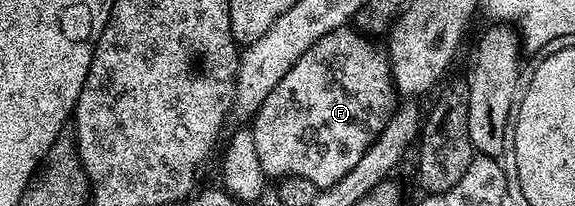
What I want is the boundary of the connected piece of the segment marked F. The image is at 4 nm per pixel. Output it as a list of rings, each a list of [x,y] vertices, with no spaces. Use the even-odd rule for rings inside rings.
[[[345,26],[343,28],[335,28],[330,34],[318,38],[318,42],[314,42],[314,46],[310,46],[310,50],[306,50],[306,54],[302,54],[298,58],[298,62],[294,62],[294,66],[290,66],[286,78],[282,78],[282,82],[278,82],[278,86],[274,86],[274,90],[270,90],[266,102],[262,102],[262,106],[257,110],[250,124],[254,138],[254,147],[258,154],[258,162],[261,163],[261,170],[264,172],[265,177],[272,178],[272,176],[276,176],[275,178],[283,178],[286,176],[301,176],[310,182],[314,182],[317,189],[331,188],[332,185],[337,185],[339,180],[362,158],[364,152],[380,133],[386,118],[385,114],[383,116],[383,112],[387,108],[388,103],[391,102],[392,96],[394,97],[389,55],[381,45],[379,48],[376,44],[379,43],[373,42],[367,35],[357,31],[355,27]]]

